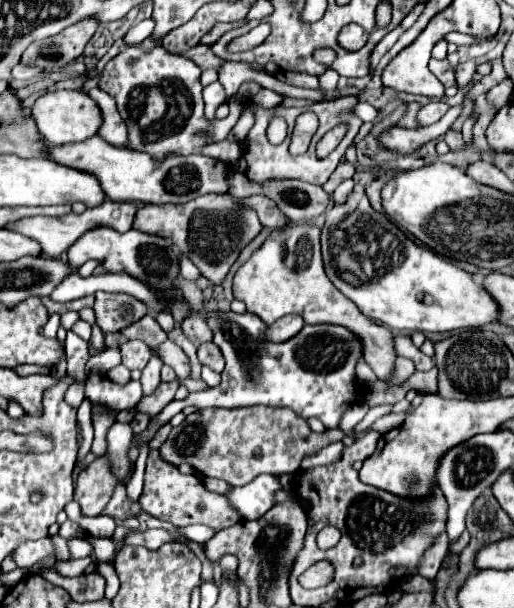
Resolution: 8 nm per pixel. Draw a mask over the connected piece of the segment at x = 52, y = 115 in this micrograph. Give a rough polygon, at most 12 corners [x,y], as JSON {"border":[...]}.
{"border":[[54,90],[30,116],[50,144],[98,132],[98,108],[78,90]]}

